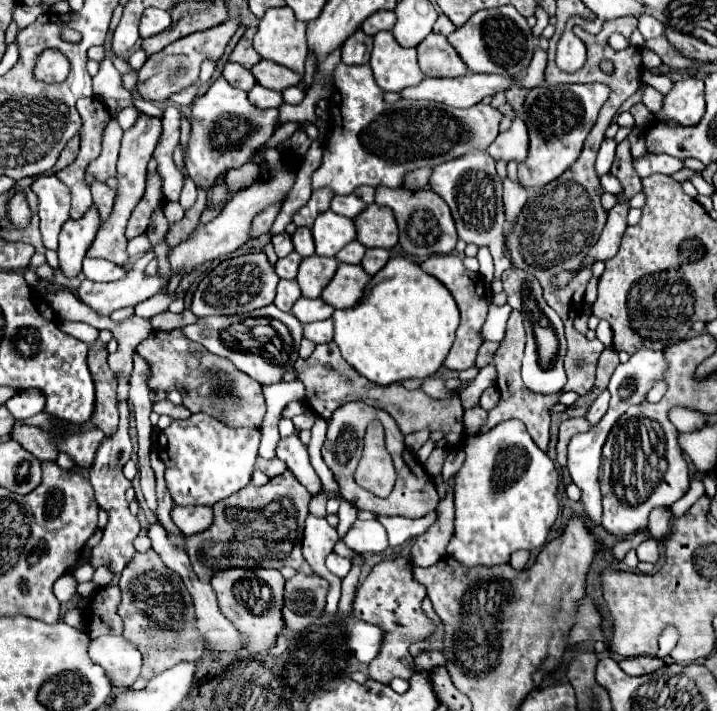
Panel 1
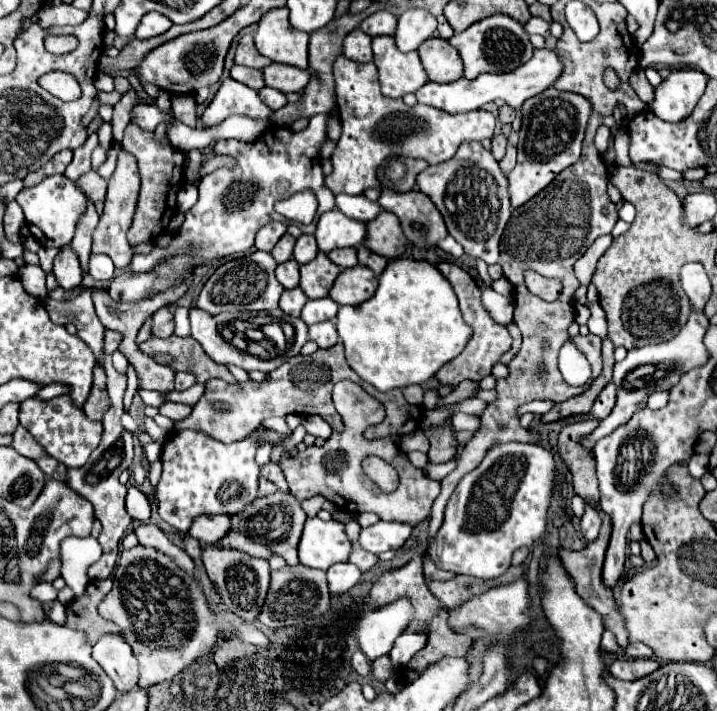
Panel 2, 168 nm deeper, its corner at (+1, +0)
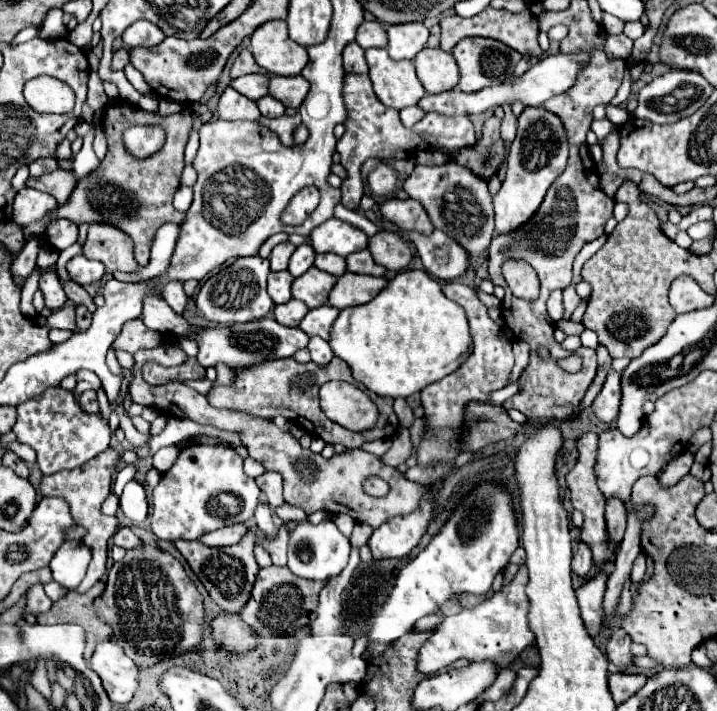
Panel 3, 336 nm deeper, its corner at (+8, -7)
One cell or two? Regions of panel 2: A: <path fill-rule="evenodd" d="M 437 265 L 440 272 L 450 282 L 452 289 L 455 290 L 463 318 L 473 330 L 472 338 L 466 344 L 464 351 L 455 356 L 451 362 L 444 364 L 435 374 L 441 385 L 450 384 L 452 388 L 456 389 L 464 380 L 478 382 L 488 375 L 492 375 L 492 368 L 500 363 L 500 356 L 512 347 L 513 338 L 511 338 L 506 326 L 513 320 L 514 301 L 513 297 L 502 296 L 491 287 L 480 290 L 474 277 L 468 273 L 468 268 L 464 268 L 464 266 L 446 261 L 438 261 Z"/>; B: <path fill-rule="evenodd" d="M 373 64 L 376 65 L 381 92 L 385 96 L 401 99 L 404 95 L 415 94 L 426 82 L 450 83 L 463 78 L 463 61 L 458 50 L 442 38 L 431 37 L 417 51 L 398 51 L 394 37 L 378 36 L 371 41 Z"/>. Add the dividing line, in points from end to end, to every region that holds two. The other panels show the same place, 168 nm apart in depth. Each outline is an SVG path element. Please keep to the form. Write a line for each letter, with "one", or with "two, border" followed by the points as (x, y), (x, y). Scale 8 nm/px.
A: two, border (481, 290), (481, 302), (485, 309), (505, 327)
B: two, border (417, 51), (423, 70), (429, 80)

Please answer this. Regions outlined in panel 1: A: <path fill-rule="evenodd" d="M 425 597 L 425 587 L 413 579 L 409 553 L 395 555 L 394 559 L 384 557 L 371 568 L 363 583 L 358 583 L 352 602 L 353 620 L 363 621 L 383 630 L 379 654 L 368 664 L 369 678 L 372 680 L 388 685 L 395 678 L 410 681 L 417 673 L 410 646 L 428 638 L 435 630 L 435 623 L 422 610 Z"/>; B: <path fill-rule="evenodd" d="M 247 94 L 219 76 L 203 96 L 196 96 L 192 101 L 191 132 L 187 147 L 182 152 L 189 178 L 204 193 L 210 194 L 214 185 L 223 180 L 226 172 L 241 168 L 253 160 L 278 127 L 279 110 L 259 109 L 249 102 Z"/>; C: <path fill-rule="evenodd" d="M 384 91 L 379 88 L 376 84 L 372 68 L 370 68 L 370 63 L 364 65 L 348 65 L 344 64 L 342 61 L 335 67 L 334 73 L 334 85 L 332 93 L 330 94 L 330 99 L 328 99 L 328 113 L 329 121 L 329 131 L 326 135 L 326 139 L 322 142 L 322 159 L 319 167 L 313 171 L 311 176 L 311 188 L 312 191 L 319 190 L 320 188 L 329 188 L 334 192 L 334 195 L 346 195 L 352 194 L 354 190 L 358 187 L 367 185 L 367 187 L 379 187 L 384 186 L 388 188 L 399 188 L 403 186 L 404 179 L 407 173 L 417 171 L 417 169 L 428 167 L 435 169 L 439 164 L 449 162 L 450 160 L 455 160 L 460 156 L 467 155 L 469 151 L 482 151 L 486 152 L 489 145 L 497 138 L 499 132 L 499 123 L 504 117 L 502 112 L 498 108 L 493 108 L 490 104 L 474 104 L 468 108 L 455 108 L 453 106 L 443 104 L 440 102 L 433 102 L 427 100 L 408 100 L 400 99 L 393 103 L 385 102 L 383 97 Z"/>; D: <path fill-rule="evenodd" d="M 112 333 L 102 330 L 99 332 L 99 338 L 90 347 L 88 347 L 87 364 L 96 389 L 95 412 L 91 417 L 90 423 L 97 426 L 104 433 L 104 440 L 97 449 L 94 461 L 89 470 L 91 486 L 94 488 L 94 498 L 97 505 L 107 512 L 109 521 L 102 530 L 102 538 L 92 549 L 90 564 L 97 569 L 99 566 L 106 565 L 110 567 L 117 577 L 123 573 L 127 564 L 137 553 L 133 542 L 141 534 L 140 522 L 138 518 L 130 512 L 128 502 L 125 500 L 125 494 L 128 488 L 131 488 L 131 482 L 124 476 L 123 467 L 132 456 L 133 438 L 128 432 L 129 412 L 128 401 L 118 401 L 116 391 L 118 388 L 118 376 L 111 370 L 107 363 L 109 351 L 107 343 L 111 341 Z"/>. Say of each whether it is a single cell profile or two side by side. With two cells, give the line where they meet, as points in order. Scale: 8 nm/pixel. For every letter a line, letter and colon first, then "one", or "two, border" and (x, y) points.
A: one
B: one
C: one
D: two, border (119, 402), (117, 404), (119, 414), (117, 428), (112, 435), (106, 437)

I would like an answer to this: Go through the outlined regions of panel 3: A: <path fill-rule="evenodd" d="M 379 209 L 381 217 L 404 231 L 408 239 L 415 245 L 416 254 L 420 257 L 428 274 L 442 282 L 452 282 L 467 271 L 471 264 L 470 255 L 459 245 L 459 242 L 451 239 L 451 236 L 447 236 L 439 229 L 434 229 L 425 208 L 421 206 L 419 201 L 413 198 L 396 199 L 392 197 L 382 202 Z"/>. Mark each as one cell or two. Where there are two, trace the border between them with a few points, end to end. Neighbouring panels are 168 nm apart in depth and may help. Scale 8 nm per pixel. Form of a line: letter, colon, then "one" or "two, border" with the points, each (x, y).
A: two, border (434, 230), (428, 234), (421, 234), (412, 230), (408, 230), (405, 233)

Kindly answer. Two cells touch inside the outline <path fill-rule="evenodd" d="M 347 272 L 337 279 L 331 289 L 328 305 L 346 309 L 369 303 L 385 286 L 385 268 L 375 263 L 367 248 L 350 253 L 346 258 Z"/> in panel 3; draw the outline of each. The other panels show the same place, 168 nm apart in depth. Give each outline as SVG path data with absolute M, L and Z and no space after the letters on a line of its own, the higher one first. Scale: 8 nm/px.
M367 248L350 253L346 258L347 271L350 273L359 273L364 275L371 275L373 277L383 277L385 275L385 268L378 263L375 263L371 252Z
M347 271L338 277L337 283L331 289L328 305L343 310L369 303L387 286L387 282L384 276L373 277Z

